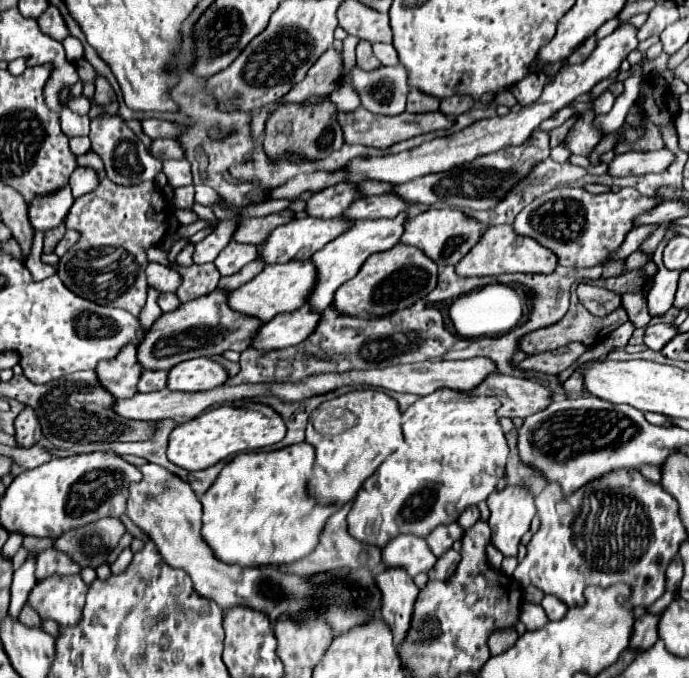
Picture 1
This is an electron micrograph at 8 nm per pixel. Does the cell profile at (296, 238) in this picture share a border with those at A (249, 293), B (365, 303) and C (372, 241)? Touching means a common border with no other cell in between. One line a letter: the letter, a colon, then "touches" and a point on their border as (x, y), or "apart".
A: touches (288, 261)
B: apart
C: touches (331, 240)

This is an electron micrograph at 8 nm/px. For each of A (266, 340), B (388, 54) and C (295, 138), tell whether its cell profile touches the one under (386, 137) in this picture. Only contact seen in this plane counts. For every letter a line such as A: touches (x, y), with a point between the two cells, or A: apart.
A: apart
B: apart
C: touches (341, 128)

